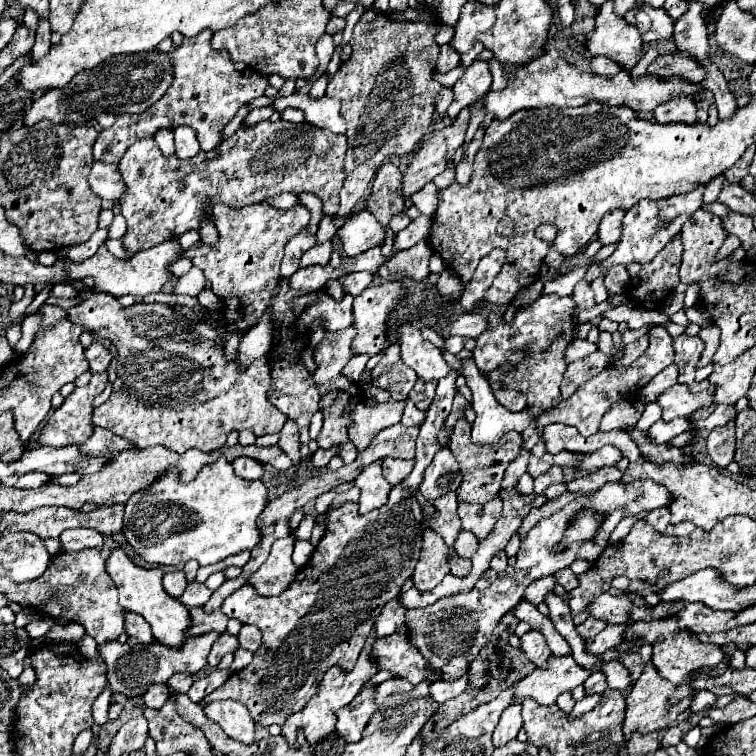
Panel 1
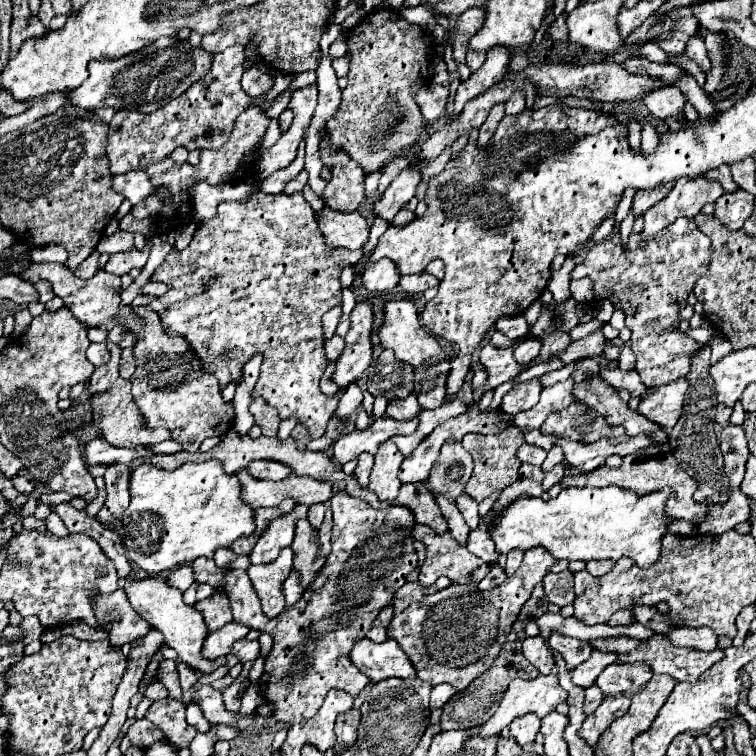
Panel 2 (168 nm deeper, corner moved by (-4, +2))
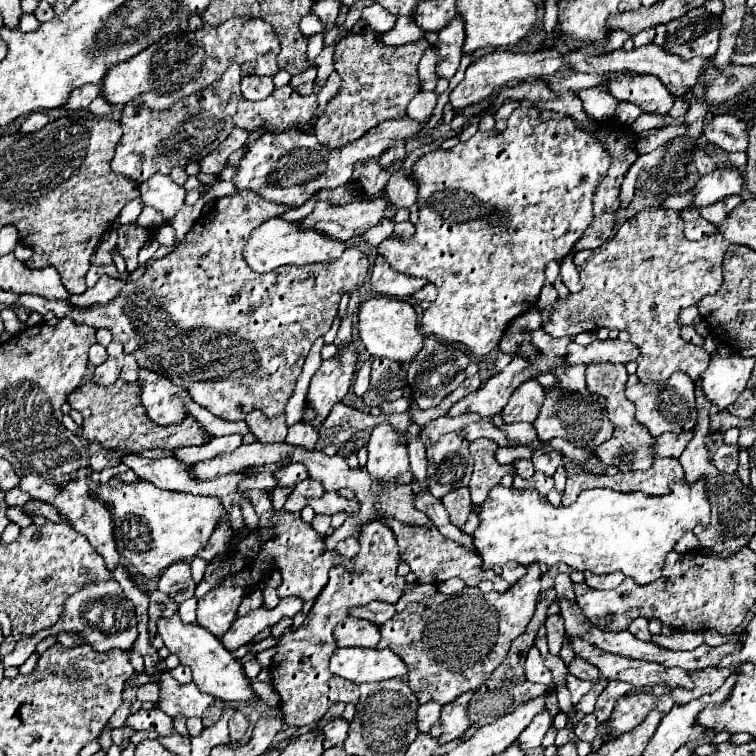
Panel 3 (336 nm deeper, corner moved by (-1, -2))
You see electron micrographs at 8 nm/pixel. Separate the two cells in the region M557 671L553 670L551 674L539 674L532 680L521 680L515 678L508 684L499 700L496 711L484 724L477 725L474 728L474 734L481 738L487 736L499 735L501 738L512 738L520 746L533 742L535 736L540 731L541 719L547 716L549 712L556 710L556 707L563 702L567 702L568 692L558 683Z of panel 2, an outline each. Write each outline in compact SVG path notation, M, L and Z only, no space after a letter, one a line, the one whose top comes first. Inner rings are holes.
M553 670L551 674L539 674L532 680L521 680L515 678L508 684L499 700L496 711L492 714L484 724L477 725L474 728L474 734L480 735L481 738L487 736L500 735L500 731L503 731L504 727L512 723L512 719L517 716L527 715L529 713L536 714L539 718L544 718L549 712L556 710L556 707L563 702L567 702L568 692L563 687L560 687L558 683L557 671Z
M529 713L512 719L512 723L504 727L503 731L500 731L499 736L501 738L512 738L520 746L524 746L535 740L535 736L539 733L540 727L541 718L536 716L536 714Z

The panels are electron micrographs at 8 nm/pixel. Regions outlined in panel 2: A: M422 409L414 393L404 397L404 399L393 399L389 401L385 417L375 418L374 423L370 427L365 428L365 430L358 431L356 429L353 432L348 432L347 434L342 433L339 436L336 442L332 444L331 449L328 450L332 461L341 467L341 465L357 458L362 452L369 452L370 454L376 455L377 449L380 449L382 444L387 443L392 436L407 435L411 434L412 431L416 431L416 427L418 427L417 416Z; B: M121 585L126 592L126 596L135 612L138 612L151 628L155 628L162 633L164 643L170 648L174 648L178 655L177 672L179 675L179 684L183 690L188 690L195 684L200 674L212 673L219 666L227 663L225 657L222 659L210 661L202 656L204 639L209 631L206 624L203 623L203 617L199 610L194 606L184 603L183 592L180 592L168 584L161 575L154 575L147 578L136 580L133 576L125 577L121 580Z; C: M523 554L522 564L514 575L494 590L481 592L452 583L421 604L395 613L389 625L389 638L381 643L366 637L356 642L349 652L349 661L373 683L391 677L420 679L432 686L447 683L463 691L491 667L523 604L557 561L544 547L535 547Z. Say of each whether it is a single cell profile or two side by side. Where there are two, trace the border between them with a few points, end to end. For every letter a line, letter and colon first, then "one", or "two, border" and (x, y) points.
A: two, border (385, 417), (389, 416), (401, 420), (416, 418)
B: two, border (178, 661), (181, 660), (187, 663), (200, 673)
C: two, border (389, 638), (393, 638), (407, 655), (417, 678)

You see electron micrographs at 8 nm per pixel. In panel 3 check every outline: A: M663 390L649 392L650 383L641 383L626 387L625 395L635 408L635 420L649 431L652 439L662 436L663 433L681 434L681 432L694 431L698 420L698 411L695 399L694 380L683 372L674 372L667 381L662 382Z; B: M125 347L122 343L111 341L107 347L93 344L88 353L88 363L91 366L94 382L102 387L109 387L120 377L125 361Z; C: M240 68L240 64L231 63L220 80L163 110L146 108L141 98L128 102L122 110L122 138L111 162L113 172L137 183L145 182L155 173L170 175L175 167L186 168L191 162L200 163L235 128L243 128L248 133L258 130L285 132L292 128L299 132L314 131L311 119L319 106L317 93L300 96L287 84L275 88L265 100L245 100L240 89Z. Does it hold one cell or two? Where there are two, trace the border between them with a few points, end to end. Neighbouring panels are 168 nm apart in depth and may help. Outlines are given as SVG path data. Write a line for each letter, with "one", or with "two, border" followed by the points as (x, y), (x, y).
A: one
B: two, border (106, 347), (107, 357), (92, 368)
C: one

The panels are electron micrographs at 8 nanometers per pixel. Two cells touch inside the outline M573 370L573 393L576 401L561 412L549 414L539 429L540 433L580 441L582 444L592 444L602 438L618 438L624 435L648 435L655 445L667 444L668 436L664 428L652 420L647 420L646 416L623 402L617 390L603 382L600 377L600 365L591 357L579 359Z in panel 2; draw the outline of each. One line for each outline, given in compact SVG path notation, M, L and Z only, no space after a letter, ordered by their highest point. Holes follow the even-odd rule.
M591 357L579 359L573 370L573 393L576 401L585 402L588 407L600 413L600 415L608 421L608 424L612 426L622 425L623 428L625 428L625 435L631 437L636 435L648 435L653 439L655 445L667 444L668 436L664 428L656 425L656 422L652 420L647 420L646 416L643 416L638 411L634 411L633 408L629 407L629 404L623 402L620 396L618 396L617 390L603 382L600 377L600 365L594 362Z
M574 401L565 410L549 414L539 430L545 435L580 441L582 444L625 435L622 425L608 424L600 413L582 401Z

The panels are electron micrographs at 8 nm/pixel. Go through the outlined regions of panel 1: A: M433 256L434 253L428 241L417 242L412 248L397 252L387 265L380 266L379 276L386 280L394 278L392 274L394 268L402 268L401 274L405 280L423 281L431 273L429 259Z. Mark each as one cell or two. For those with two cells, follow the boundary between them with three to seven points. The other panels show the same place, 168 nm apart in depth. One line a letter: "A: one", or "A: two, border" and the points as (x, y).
A: one

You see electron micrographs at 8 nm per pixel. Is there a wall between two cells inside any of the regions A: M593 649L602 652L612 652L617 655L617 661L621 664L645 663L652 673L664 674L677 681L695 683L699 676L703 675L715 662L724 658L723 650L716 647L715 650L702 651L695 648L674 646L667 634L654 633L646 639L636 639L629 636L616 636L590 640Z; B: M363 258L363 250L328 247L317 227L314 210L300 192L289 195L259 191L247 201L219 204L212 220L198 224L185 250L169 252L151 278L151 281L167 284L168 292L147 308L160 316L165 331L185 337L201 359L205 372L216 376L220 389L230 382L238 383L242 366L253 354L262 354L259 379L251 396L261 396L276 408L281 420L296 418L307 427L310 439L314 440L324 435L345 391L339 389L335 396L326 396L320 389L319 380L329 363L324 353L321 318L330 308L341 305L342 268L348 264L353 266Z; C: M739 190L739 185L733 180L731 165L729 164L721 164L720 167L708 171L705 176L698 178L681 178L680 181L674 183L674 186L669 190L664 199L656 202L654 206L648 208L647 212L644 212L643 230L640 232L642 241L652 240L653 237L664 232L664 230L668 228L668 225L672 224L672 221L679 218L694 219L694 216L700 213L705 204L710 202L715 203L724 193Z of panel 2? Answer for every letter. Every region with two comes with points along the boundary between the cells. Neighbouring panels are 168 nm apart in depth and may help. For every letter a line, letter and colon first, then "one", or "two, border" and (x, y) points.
A: one
B: one
C: two, border (704, 176), (715, 179), (725, 192)

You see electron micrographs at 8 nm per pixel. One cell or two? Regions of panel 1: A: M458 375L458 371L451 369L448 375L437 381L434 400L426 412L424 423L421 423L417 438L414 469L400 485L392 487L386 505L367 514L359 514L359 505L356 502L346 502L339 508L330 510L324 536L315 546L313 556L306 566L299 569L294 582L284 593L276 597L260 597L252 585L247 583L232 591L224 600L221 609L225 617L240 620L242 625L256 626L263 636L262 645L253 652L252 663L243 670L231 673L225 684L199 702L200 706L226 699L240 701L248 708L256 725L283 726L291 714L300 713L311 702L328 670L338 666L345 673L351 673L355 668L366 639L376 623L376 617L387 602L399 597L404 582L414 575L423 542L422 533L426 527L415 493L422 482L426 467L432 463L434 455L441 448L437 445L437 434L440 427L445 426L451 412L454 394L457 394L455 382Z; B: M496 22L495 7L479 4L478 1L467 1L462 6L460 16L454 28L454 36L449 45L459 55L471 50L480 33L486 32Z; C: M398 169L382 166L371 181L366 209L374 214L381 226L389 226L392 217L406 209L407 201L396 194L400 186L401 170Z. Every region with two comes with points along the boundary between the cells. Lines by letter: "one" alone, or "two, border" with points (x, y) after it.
A: one
B: one
C: one

